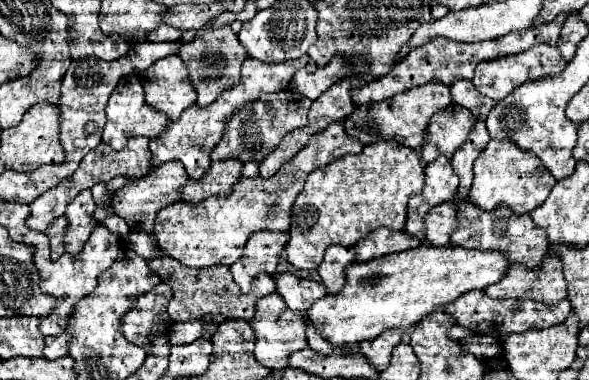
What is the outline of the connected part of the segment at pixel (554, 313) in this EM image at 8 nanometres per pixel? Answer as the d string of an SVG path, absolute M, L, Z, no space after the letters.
M476 290L476 292L468 292L468 294L460 296L460 300L454 300L452 304L446 304L446 312L452 312L456 324L470 326L472 330L474 330L474 324L484 322L488 326L486 332L496 336L502 342L502 338L508 336L510 332L524 332L532 326L548 328L552 324L566 320L566 316L570 314L570 304L568 304L568 300L562 300L554 306L536 304L536 302L516 302L516 300L492 300L484 292Z

